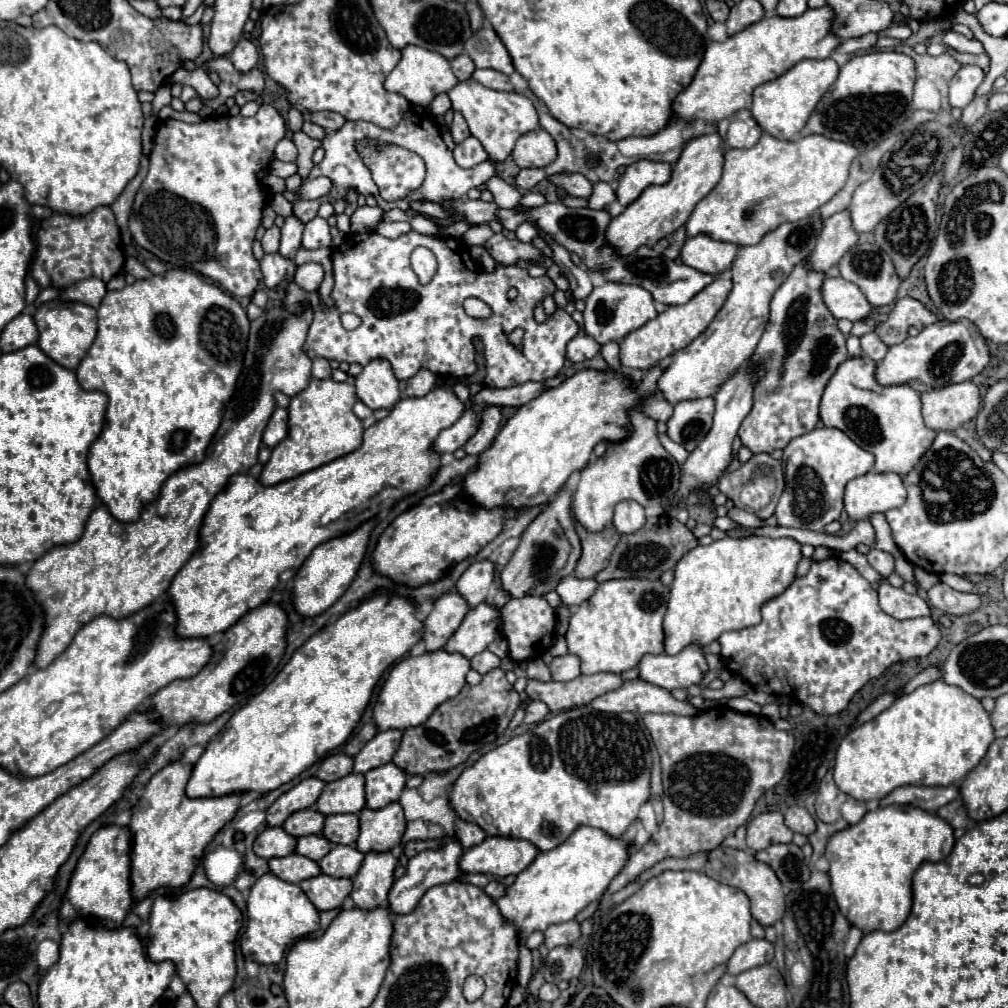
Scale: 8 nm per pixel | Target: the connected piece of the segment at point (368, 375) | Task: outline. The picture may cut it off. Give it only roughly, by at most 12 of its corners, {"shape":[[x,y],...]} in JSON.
{"shape":[[372,360],[356,376],[356,396],[368,408],[400,400],[388,360]]}

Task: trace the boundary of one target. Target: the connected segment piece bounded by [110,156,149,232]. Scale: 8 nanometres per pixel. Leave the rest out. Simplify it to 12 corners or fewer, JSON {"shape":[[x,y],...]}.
{"shape":[[142,157],[140,172],[110,206],[122,232],[128,230],[128,214],[136,190],[146,178],[149,159]]}

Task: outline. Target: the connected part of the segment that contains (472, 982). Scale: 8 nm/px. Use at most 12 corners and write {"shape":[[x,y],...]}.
{"shape":[[470,976],[464,984],[468,1002],[478,1000],[486,990],[480,976]]}

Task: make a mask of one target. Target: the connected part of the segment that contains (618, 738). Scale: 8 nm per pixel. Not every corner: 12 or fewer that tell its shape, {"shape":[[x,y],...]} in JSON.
{"shape":[[580,706],[480,756],[448,804],[544,852],[650,798],[632,712]]}

